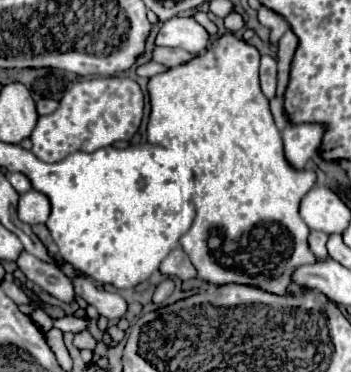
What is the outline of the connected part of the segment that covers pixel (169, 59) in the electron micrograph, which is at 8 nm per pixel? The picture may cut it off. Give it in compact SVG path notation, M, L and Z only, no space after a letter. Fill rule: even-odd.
M156 47L154 51L154 61L164 63L166 67L176 67L192 61L194 55L184 51L184 49L174 49L174 47Z

